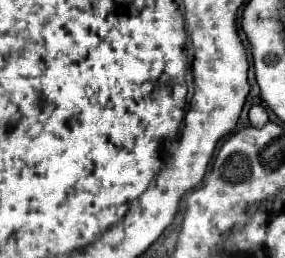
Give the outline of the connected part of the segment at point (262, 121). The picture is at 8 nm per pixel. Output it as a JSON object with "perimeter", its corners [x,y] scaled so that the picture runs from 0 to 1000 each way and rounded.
{"perimeter":[[[888,411],[881,426],[874,426],[874,465],[881,465],[881,481],[888,488],[902,488],[902,496],[916,496],[916,488],[930,488],[937,481],[937,434],[930,434],[930,419],[923,411]]]}

